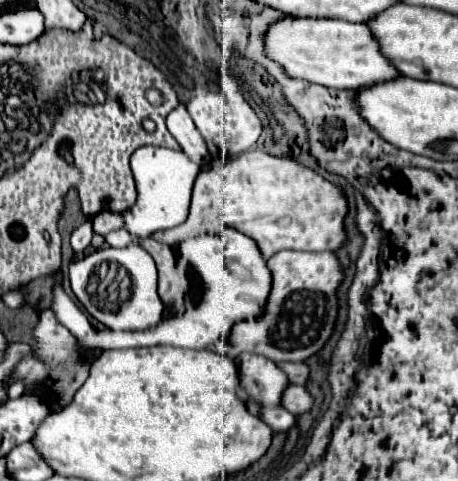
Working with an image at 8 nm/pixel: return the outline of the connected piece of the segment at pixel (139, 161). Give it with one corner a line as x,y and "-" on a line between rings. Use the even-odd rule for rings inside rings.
143,145
131,155
131,171
137,187
137,203
123,213
123,227
138,238
150,237
153,232
175,227
187,219
191,189
201,167
183,151

